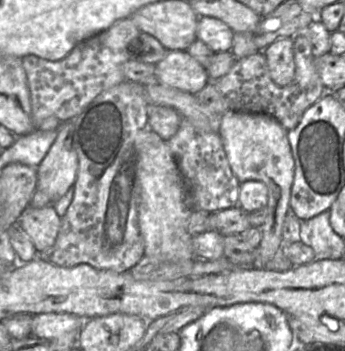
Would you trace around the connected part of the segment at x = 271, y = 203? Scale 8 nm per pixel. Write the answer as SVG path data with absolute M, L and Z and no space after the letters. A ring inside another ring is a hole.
M228 110L219 117L219 134L230 168L240 183L249 180L263 182L268 189L267 217L260 227L262 240L255 252L255 266L262 266L271 260L283 245L282 228L290 211L291 188L294 180L294 159L286 130L274 117L264 113L250 113Z

